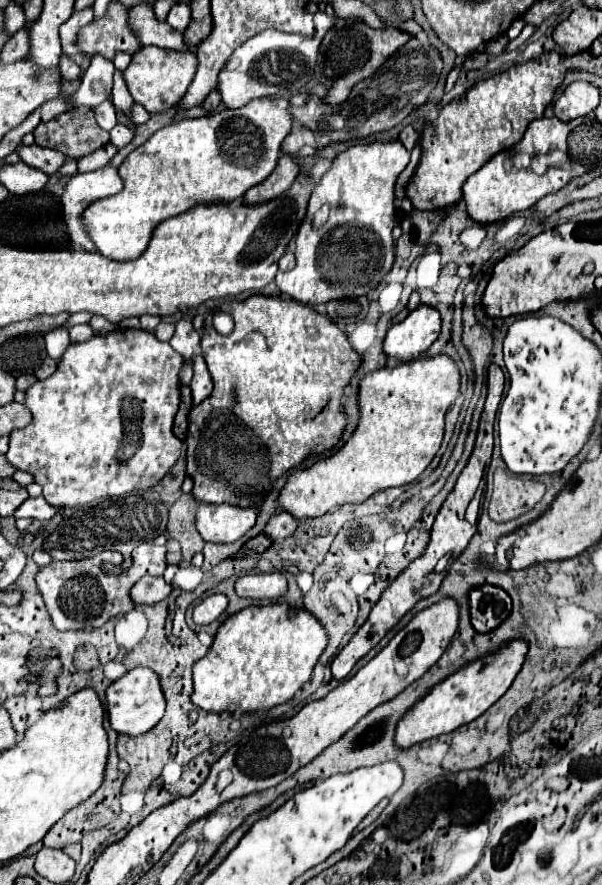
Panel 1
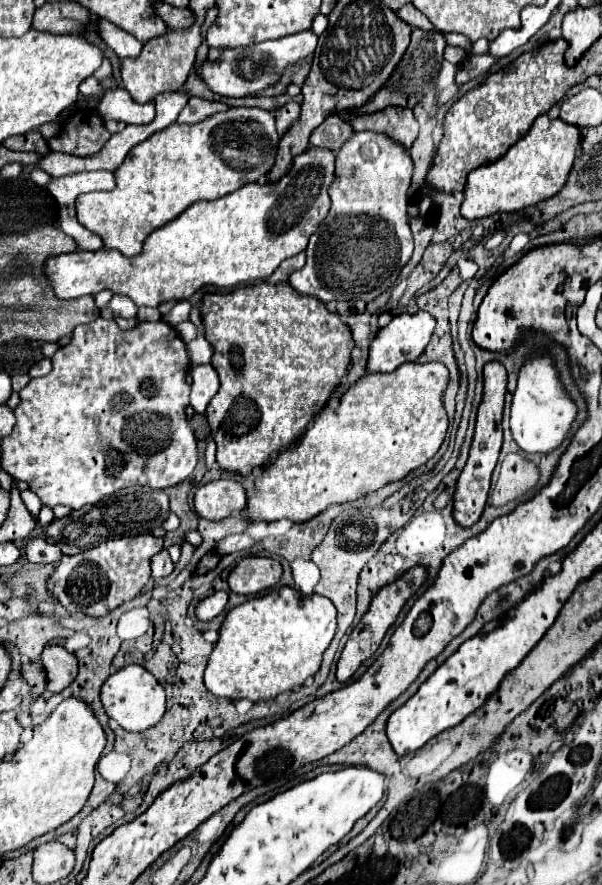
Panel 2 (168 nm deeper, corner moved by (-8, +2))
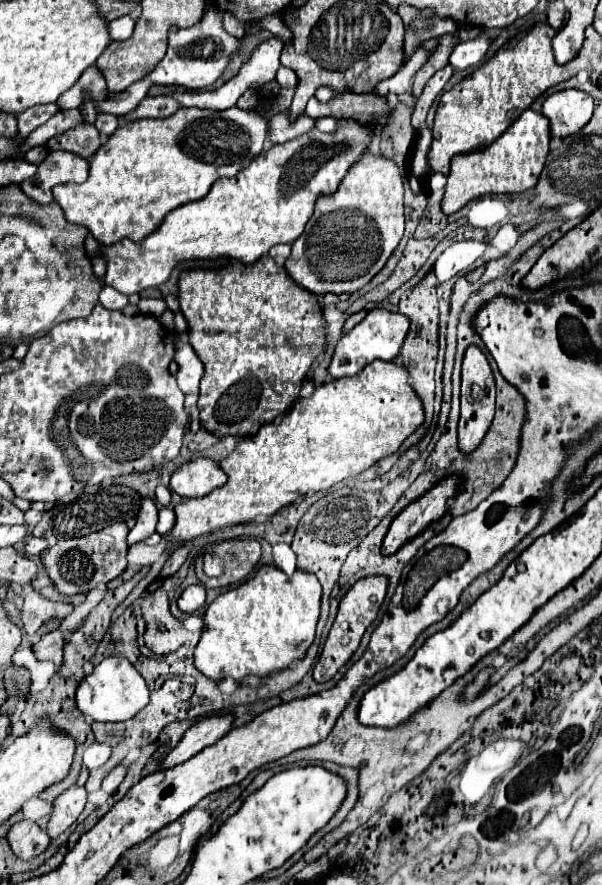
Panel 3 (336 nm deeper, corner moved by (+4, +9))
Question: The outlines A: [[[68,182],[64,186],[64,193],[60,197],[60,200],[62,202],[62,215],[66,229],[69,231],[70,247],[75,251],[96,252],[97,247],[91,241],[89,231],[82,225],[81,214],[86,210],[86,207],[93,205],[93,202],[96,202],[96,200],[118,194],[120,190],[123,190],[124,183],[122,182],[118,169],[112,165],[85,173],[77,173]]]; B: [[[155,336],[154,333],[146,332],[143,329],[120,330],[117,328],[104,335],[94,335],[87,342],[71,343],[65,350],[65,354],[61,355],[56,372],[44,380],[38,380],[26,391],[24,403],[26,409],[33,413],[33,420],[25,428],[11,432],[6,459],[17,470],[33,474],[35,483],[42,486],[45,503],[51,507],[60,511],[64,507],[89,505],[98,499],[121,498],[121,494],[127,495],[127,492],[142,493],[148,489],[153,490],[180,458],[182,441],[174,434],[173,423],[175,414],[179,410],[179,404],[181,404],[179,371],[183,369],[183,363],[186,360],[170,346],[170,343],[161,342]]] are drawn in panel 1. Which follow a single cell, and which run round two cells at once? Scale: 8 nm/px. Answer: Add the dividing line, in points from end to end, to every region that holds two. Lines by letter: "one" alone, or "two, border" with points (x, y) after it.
A: one
B: one

